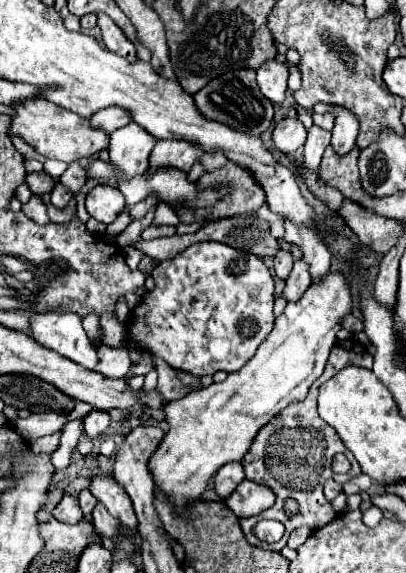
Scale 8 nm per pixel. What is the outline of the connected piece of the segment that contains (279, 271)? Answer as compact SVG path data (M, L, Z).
M281 250L275 260L273 260L273 272L275 272L275 278L279 280L287 280L289 272L291 272L291 266L293 266L293 258L291 254L287 254L285 250Z

